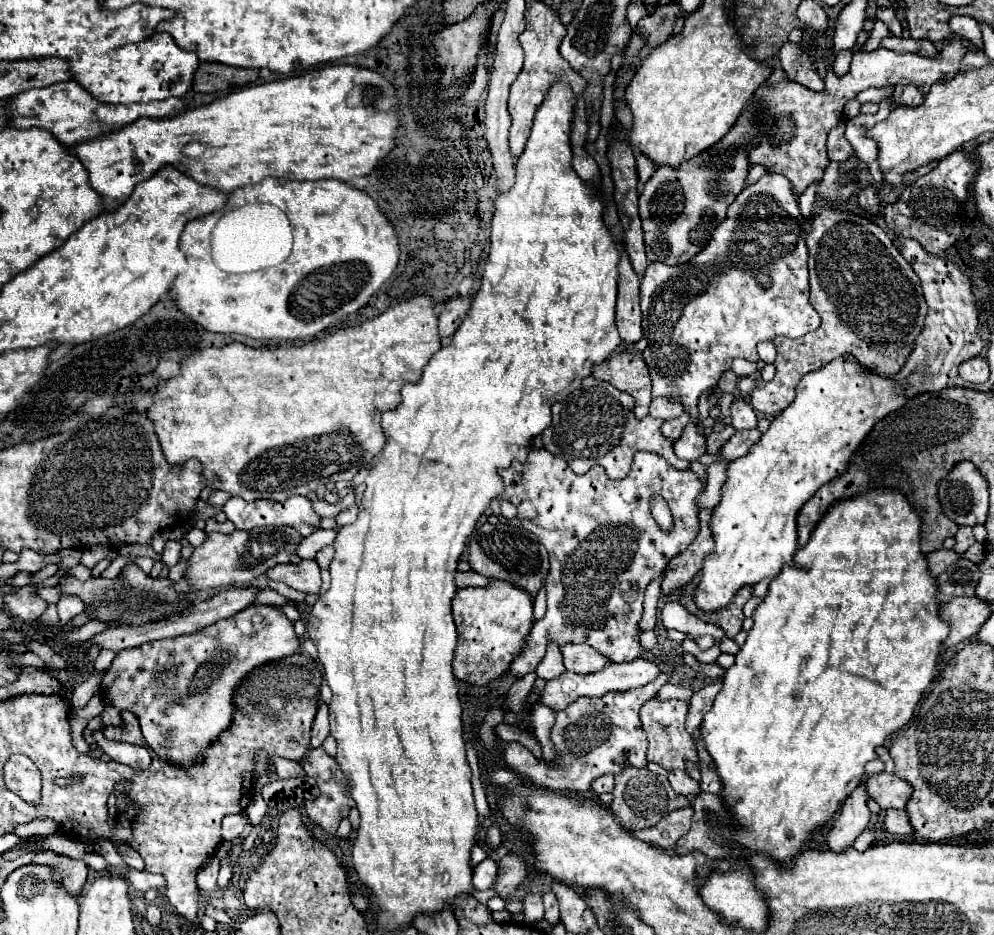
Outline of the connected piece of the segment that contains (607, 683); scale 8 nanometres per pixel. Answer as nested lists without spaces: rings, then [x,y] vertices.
[[[636,658],[636,660],[626,662],[626,664],[608,664],[608,668],[602,668],[600,672],[594,672],[594,674],[588,674],[588,676],[566,670],[562,676],[546,682],[546,688],[540,692],[540,702],[546,704],[552,710],[564,710],[568,704],[572,704],[574,700],[578,700],[582,696],[604,696],[604,694],[608,694],[612,690],[626,692],[626,690],[648,684],[658,674],[660,674],[660,668],[654,662],[642,660],[642,658]]]

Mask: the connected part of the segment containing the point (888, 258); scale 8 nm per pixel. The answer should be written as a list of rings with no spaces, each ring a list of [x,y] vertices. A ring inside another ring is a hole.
[[[822,208],[820,214],[812,220],[812,232],[806,238],[806,246],[810,254],[808,256],[810,304],[820,314],[822,324],[818,330],[808,332],[806,336],[796,338],[796,340],[786,338],[786,336],[774,338],[774,346],[778,350],[778,356],[774,360],[776,374],[762,390],[752,390],[750,394],[750,402],[754,410],[768,414],[768,416],[780,414],[784,408],[788,408],[788,404],[794,402],[796,384],[800,382],[804,374],[826,366],[830,360],[838,356],[846,356],[846,358],[850,356],[856,362],[860,362],[860,366],[864,366],[870,372],[876,372],[878,376],[898,374],[912,352],[912,344],[916,342],[916,336],[924,328],[924,318],[928,312],[918,276],[914,274],[912,266],[900,256],[892,238],[878,224],[866,218],[854,216],[854,214],[846,214],[846,212],[832,210],[832,208]],[[848,304],[850,304],[850,310],[854,304],[854,326],[858,328],[852,328],[852,312],[848,312]]]

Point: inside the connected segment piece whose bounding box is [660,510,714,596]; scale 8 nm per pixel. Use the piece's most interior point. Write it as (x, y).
(681, 570)

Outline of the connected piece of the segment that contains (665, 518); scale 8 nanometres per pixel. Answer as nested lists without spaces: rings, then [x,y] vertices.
[[[660,496],[652,500],[652,516],[654,516],[654,520],[660,524],[662,530],[664,530],[664,528],[668,530],[668,526],[672,524],[672,514],[670,514],[670,510],[668,510],[668,504],[666,504],[664,500],[660,500]]]

